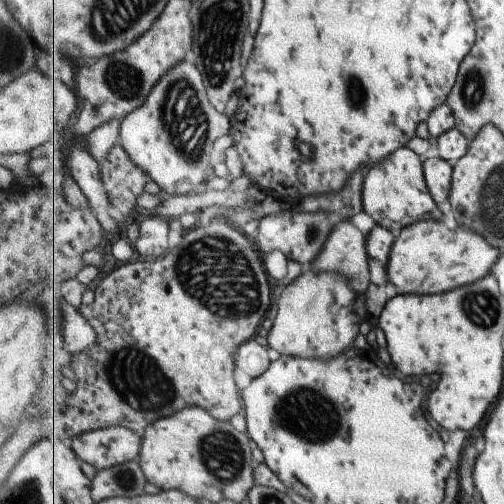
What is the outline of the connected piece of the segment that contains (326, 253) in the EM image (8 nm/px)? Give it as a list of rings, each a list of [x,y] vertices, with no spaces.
[[[343,221],[333,228],[317,258],[307,268],[336,272],[345,275],[356,293],[369,290],[372,281],[370,258],[366,251],[368,232],[363,234],[350,221]]]

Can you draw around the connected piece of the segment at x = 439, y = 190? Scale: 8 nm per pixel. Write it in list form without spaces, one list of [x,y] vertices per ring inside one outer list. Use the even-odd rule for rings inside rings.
[[[441,157],[426,159],[424,173],[433,198],[439,204],[445,200],[449,201],[454,176],[454,168],[451,163]]]

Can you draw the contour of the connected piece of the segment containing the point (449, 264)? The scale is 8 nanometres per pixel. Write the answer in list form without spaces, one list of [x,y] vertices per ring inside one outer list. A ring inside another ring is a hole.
[[[419,221],[398,234],[390,254],[388,281],[399,295],[443,294],[489,275],[501,252],[481,233],[462,225],[453,231],[442,221]]]

